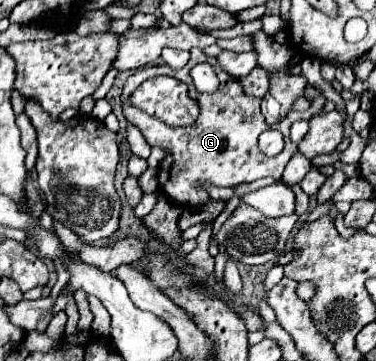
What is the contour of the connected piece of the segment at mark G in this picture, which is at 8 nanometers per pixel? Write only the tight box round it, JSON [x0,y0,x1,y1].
[120,48,326,208]

